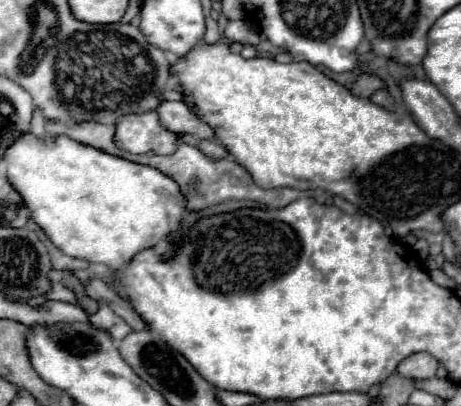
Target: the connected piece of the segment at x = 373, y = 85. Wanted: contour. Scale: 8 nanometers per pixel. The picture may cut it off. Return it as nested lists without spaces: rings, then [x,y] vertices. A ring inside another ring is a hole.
[[[360,73],[356,83],[352,85],[352,93],[356,97],[370,97],[374,91],[378,91],[380,87],[384,87],[384,81],[378,75],[372,73]]]

